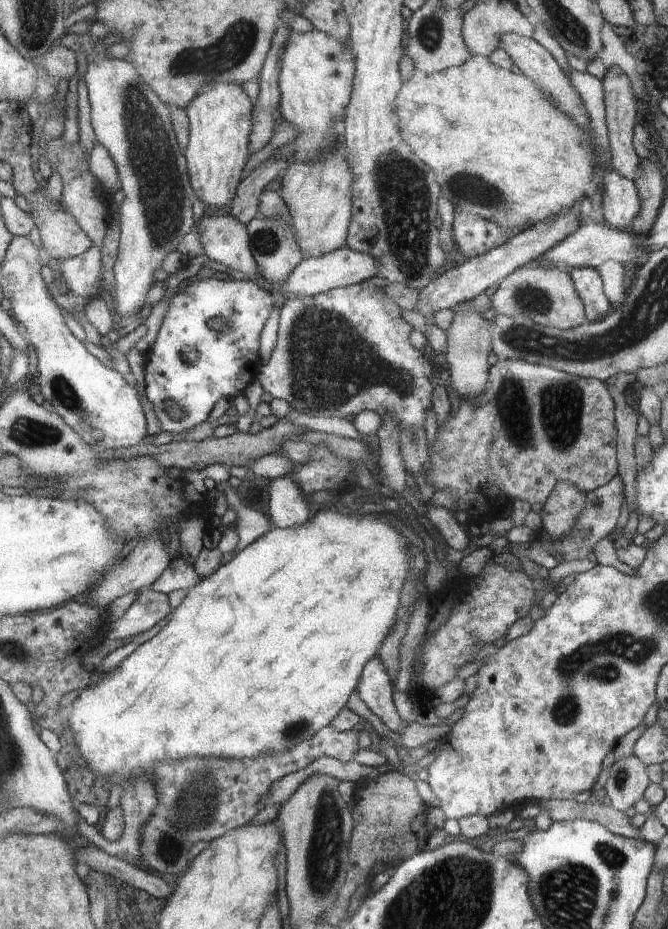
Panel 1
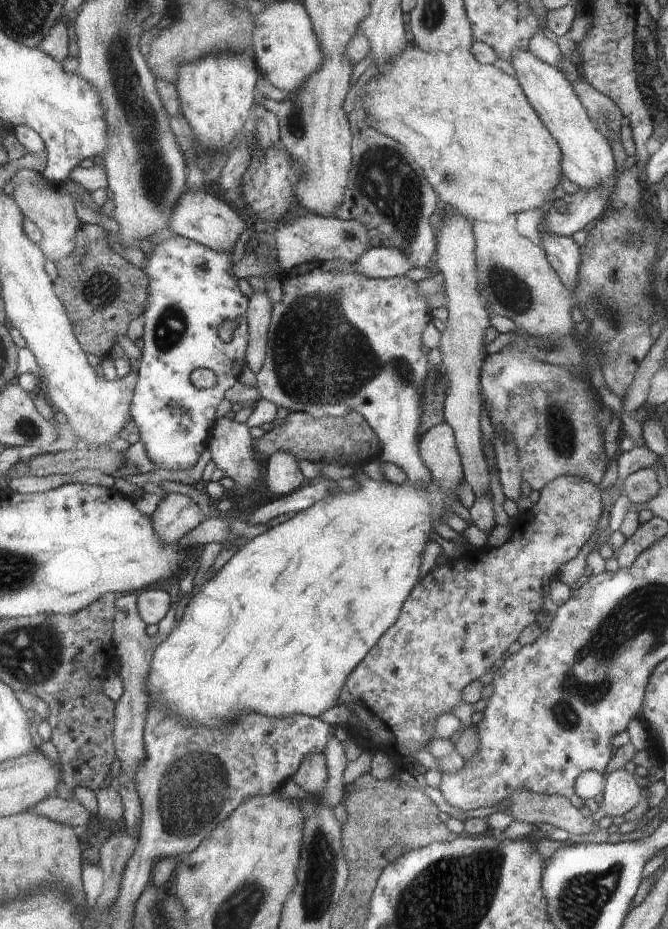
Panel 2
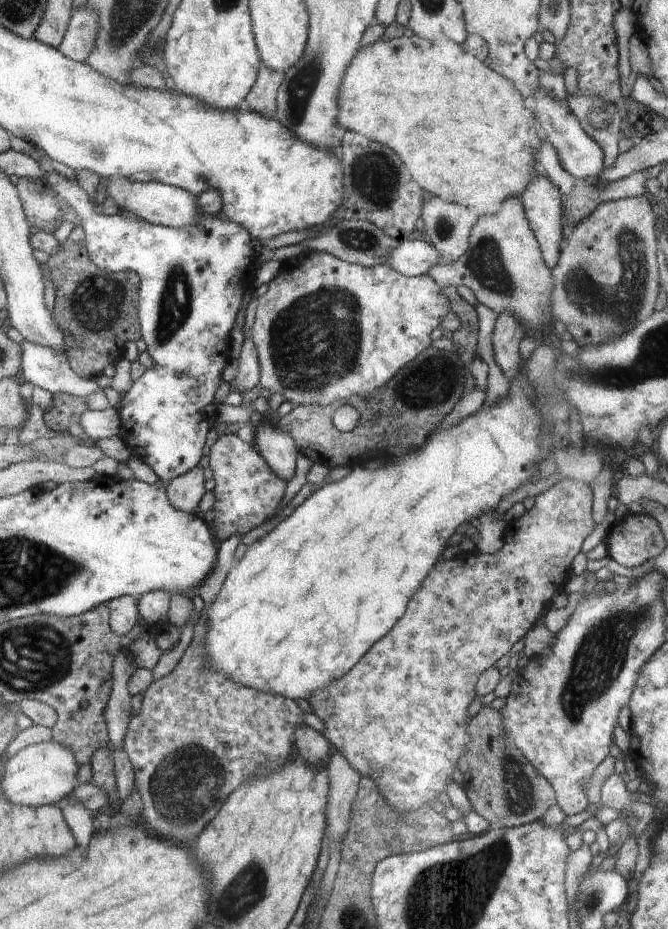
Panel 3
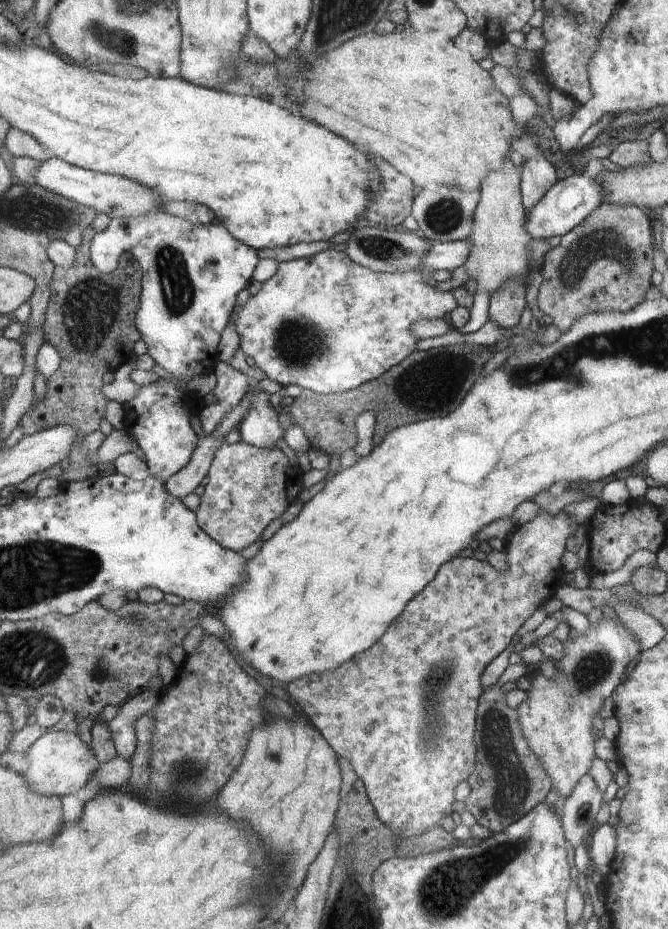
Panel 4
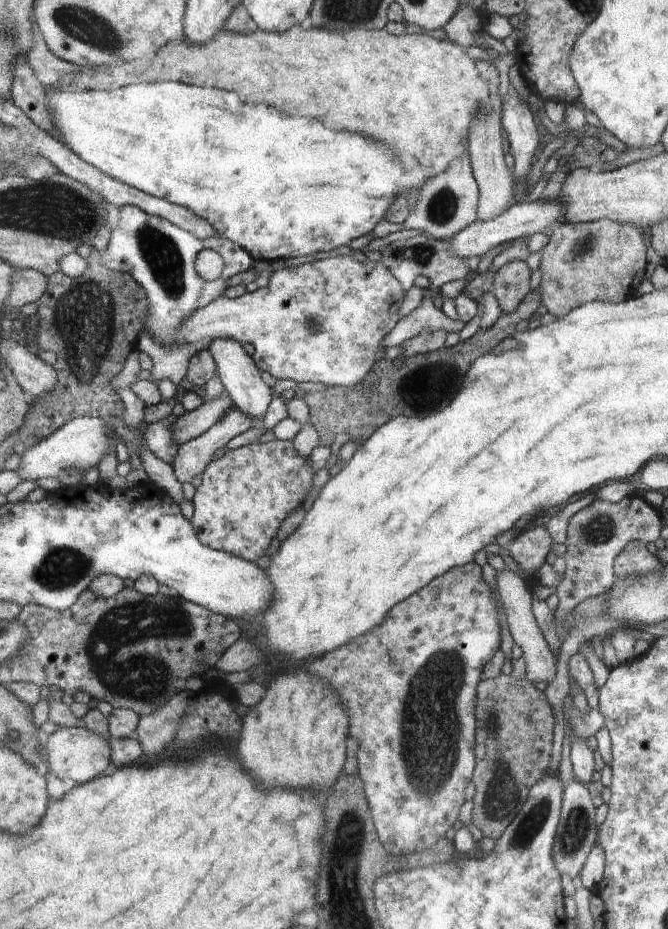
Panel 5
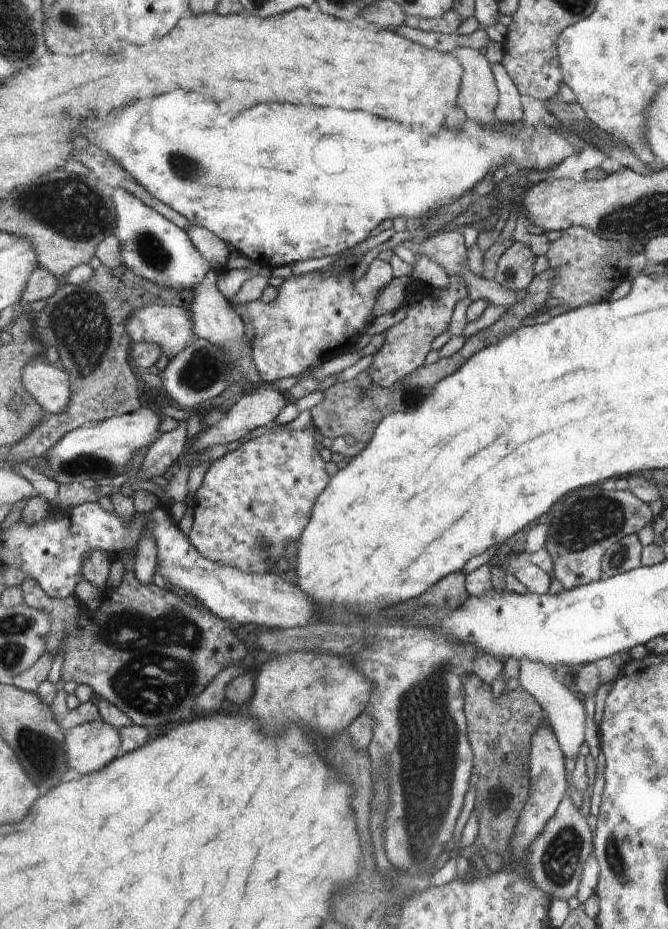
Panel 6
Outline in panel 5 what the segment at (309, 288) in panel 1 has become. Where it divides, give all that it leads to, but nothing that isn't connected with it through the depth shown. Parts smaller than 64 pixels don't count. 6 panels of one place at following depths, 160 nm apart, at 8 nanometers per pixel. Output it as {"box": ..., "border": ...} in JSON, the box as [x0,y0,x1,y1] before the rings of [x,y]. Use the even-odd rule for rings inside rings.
{"box":[451,200,563,260],"border":[[[558,200],[544,203],[543,201],[535,201],[533,203],[522,202],[517,203],[500,216],[481,221],[476,219],[470,223],[464,230],[457,232],[451,239],[451,253],[458,255],[464,260],[471,256],[482,256],[486,254],[490,248],[498,246],[499,244],[511,244],[521,236],[532,236],[534,233],[543,232],[546,227],[557,225],[558,222],[563,222],[563,208]]]}

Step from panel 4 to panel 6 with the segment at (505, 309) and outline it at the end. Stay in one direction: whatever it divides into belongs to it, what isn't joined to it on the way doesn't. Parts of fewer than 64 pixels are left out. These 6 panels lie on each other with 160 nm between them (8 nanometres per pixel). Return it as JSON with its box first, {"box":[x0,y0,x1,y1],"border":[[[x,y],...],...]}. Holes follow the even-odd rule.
{"box":[494,242,536,290],"border":[[[513,242],[499,258],[494,280],[508,290],[526,290],[536,276],[533,269],[535,258],[528,245]]]}

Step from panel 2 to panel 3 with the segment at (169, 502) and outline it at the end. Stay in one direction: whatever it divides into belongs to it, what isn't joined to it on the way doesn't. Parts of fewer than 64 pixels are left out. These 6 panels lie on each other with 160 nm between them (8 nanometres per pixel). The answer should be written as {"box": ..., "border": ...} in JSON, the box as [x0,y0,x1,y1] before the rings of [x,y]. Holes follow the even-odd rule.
{"box":[167,466,208,514],"border":[[[198,466],[192,472],[175,479],[167,488],[170,502],[178,510],[188,514],[201,513],[201,506],[208,490],[206,490],[205,467]]]}

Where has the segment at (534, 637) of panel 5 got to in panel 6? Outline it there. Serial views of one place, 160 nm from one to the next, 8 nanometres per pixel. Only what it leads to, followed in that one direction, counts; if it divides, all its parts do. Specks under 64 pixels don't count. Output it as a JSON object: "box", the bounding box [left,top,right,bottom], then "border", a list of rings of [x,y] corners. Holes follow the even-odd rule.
{"box":[518,659,586,758],"border":[[[524,659],[518,672],[520,688],[528,691],[544,708],[547,724],[556,735],[561,749],[565,751],[566,756],[576,758],[580,755],[580,746],[584,744],[584,720],[586,718],[584,704],[576,697],[574,691],[568,690],[562,681],[556,680],[552,667]]]}

